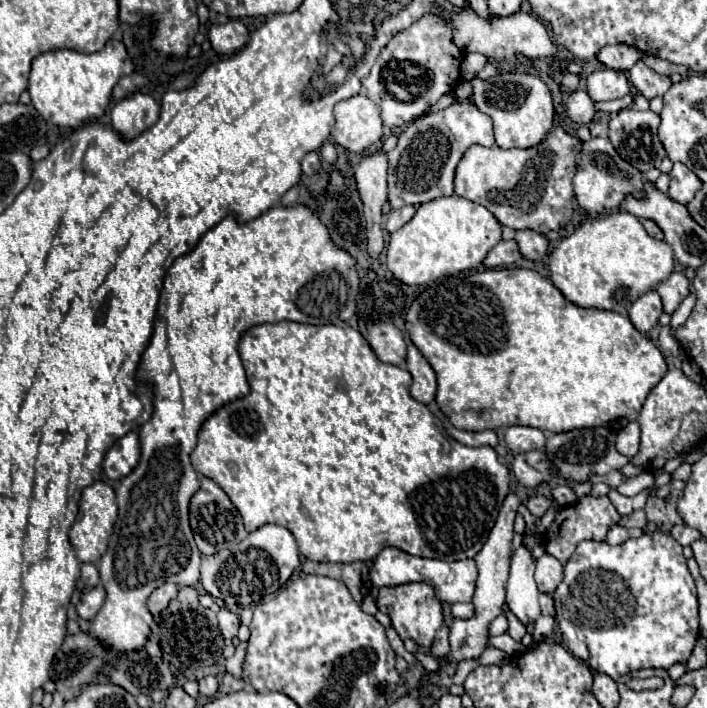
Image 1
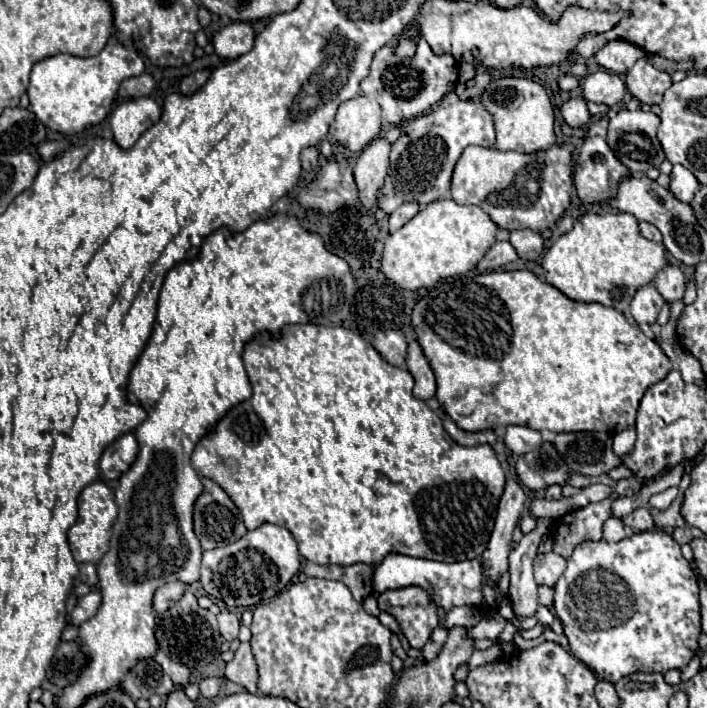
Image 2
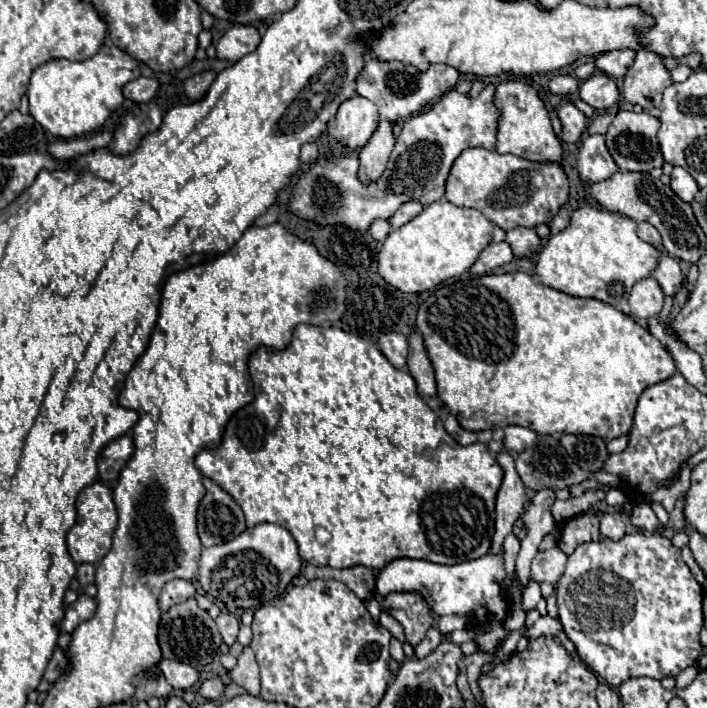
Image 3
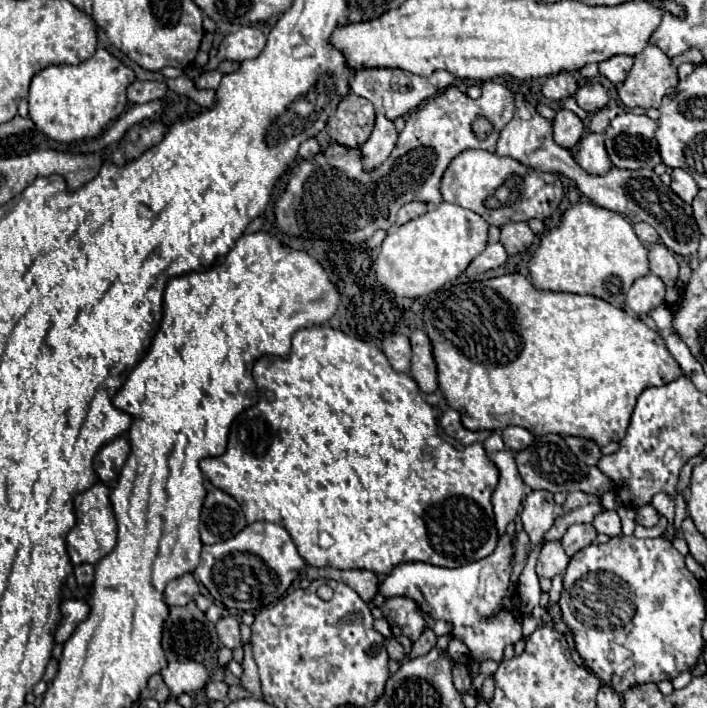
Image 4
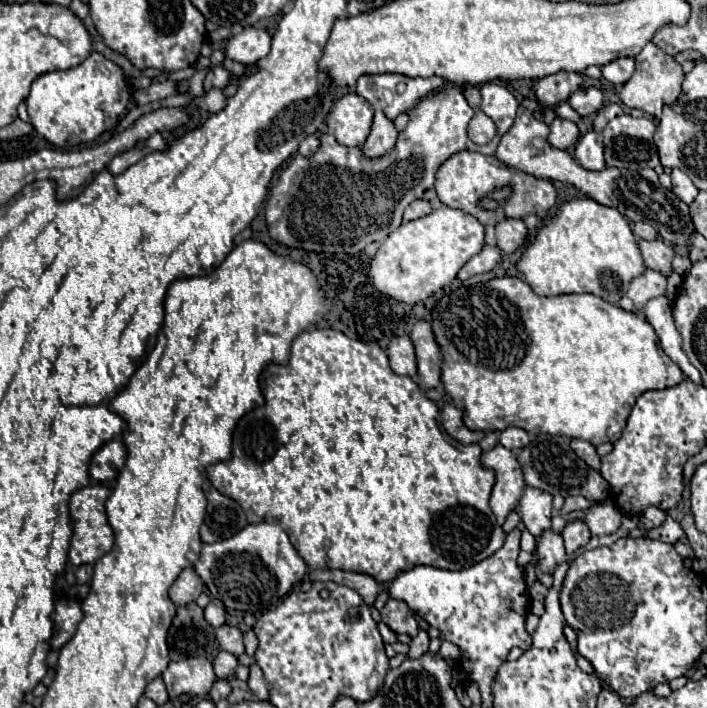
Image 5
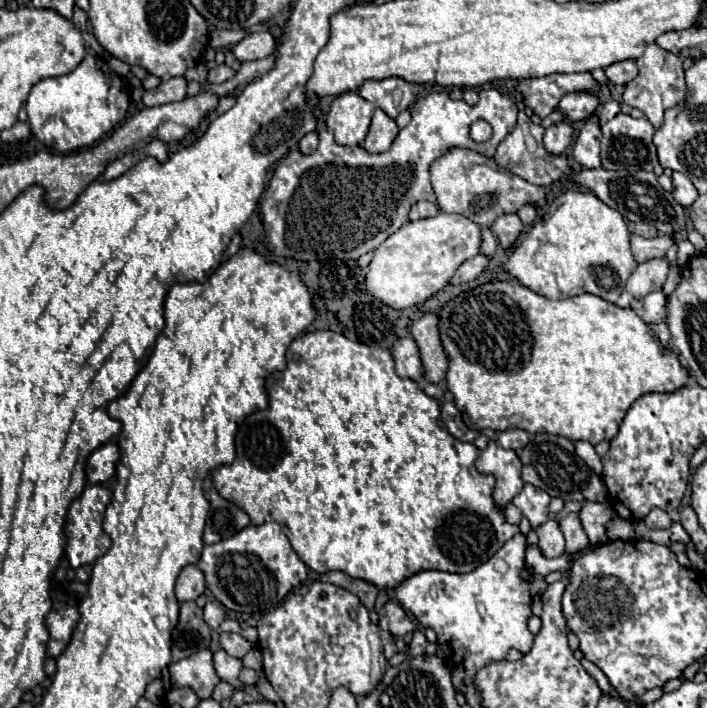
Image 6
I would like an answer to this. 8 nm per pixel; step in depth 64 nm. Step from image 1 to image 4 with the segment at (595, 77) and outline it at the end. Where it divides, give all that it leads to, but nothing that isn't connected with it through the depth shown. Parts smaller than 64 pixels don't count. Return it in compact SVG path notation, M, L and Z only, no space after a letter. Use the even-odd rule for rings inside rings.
M588 82L586 86L582 86L576 92L574 98L576 98L576 104L580 108L584 108L588 114L594 114L594 112L602 110L608 104L608 100L610 100L608 94L606 94L606 90L598 82Z

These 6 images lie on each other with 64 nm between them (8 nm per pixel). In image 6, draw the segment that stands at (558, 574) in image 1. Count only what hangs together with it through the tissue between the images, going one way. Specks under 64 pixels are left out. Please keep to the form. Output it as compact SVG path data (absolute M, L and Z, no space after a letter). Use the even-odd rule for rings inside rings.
M548 516L548 520L536 528L536 534L540 538L538 548L546 558L556 558L564 554L564 536L554 516Z

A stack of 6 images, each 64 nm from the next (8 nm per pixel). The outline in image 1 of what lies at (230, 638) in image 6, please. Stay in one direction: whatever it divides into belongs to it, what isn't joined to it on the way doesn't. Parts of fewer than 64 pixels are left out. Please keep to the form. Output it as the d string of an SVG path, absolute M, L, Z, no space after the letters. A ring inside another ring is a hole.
M220 610L218 612L218 622L220 622L220 632L222 632L222 636L224 636L224 640L226 642L230 642L236 634L238 634L238 626L240 626L240 618L234 614L234 612L230 612L230 610Z

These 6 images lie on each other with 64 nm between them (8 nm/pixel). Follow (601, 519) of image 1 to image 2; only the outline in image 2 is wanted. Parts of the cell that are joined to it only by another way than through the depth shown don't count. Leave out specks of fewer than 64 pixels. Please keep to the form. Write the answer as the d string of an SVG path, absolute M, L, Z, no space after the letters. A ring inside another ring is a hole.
M608 500L588 504L586 508L562 516L562 519L558 520L560 534L556 534L553 538L554 552L568 558L576 548L576 544L584 540L600 540L602 524L608 516L612 516Z

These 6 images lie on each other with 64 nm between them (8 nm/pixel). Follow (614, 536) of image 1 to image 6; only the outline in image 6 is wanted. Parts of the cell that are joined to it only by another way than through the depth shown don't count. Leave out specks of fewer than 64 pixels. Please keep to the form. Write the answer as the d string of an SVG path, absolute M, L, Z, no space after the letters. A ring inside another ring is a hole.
M588 500L582 502L580 520L582 520L582 526L584 526L584 530L586 530L592 546L608 542L608 538L604 534L604 524L612 516L614 516L614 512L612 512L610 504L598 504L598 502L588 502Z

